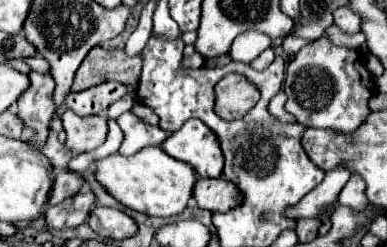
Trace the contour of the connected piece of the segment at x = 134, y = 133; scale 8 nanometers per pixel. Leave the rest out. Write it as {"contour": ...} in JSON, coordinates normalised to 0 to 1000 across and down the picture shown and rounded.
{"contour":[[[318,457],[302,474],[307,514],[318,522],[318,579],[307,595],[307,619],[333,636],[344,619],[354,619],[359,603],[380,595],[380,587],[411,587],[426,571],[426,530],[416,514],[395,514],[385,498],[375,498],[364,474],[354,474],[349,457]]]}

